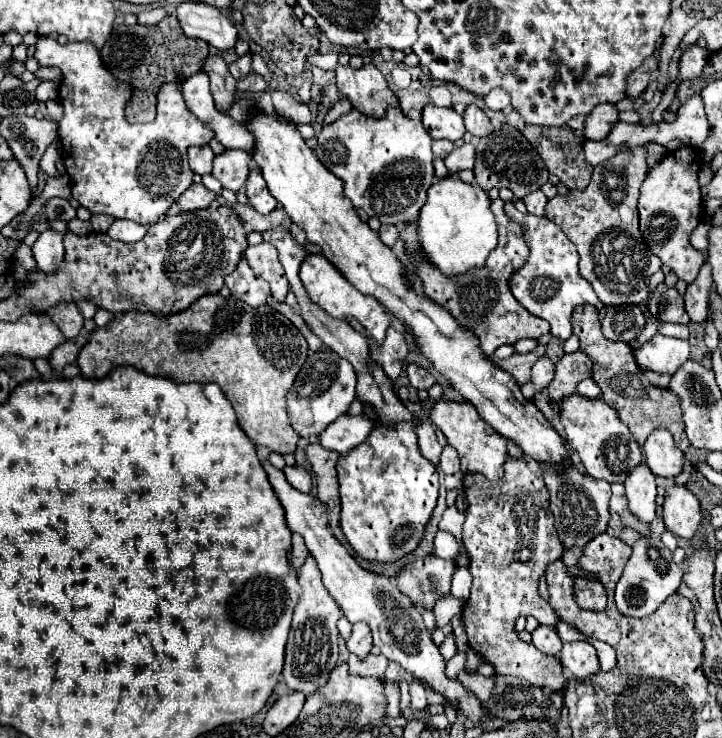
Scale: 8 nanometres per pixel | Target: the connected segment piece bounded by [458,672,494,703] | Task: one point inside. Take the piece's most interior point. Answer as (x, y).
(481, 686)

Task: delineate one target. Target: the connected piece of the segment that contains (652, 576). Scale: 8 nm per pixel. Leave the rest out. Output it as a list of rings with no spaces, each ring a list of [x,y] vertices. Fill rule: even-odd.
[[[640,537],[634,543],[634,553],[628,559],[624,573],[616,585],[616,607],[626,617],[646,617],[654,613],[662,601],[674,593],[682,585],[682,569],[674,563],[672,551],[658,537]],[[654,553],[654,555],[652,555]]]

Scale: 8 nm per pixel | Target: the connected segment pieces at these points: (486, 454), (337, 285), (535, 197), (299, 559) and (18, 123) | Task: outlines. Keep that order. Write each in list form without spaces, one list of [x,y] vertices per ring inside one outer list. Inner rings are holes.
[[[440,399],[434,403],[432,413],[430,413],[432,423],[446,435],[448,445],[452,445],[462,461],[462,473],[482,473],[484,477],[498,481],[504,475],[504,463],[508,459],[506,445],[508,439],[502,437],[498,431],[488,427],[488,423],[480,417],[476,407],[468,401],[446,401]]]
[[[308,255],[300,267],[300,279],[306,287],[310,301],[320,309],[324,309],[330,317],[342,319],[346,323],[358,321],[364,327],[366,335],[370,335],[378,345],[384,341],[392,315],[384,309],[384,305],[380,305],[378,299],[374,299],[372,295],[360,293],[340,271],[336,271],[336,267],[324,255]]]
[[[538,189],[538,191],[532,191],[530,195],[526,195],[522,199],[526,203],[526,209],[528,213],[534,213],[534,215],[544,215],[544,205],[546,205],[546,195]]]
[[[292,533],[292,565],[294,565],[294,569],[300,569],[306,555],[308,555],[308,549],[304,545],[304,539],[300,539],[300,535]]]
[[[14,115],[14,141],[6,141],[14,159],[24,169],[28,181],[36,189],[40,159],[46,147],[58,137],[58,123],[52,119],[36,119],[28,115]]]

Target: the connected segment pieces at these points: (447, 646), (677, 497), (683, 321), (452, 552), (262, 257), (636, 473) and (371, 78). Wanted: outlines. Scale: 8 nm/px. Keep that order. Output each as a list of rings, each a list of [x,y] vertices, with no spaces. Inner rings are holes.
[[[450,632],[446,636],[444,643],[442,643],[442,645],[440,645],[439,647],[440,647],[440,652],[442,653],[446,662],[449,661],[457,653],[455,637],[452,632]]]
[[[668,485],[664,497],[664,525],[676,537],[692,539],[700,527],[702,511],[698,497],[684,485]]]
[[[660,285],[656,289],[656,293],[650,299],[650,313],[654,317],[658,317],[662,323],[680,323],[680,325],[688,325],[690,317],[684,311],[684,299],[682,295],[678,295],[676,289]]]
[[[438,531],[436,539],[434,539],[434,553],[442,559],[454,559],[458,557],[460,553],[460,545],[454,541],[454,537],[450,533],[444,533],[444,531]]]
[[[260,243],[260,245],[248,247],[244,251],[244,255],[246,255],[246,261],[252,267],[252,271],[260,279],[270,283],[272,297],[276,301],[284,301],[290,291],[290,285],[288,285],[288,279],[284,277],[284,269],[278,261],[276,247],[272,247],[272,243]]]
[[[646,465],[634,467],[626,481],[626,499],[630,513],[644,525],[650,525],[656,517],[656,475]]]
[[[350,65],[336,67],[336,85],[348,101],[370,117],[384,117],[388,107],[398,107],[396,95],[388,89],[384,75],[372,65],[352,69]]]

